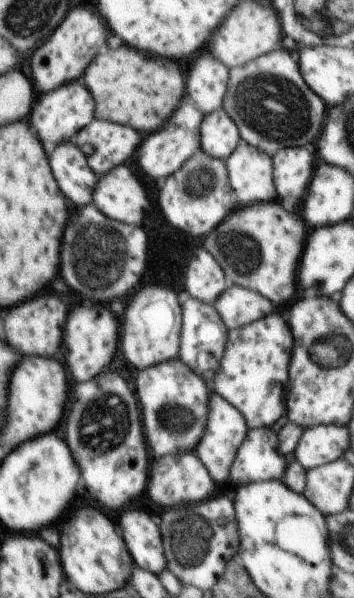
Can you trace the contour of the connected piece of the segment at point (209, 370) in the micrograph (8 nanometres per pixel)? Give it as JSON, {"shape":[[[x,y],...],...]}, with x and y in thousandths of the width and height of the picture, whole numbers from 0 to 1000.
{"shape":[[[545,497],[514,503],[514,554],[508,559],[508,587],[503,597],[520,610],[531,612],[559,630],[599,640],[610,620],[621,617],[621,605],[633,597],[638,570],[644,570],[644,547],[621,533],[621,523],[605,517],[602,508],[585,508]]]}

